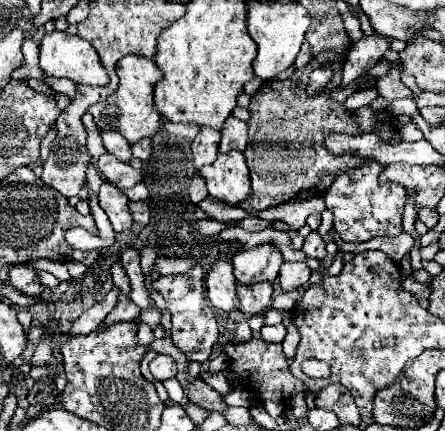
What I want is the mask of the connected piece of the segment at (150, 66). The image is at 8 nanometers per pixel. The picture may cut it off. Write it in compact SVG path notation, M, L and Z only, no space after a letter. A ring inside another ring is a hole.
M128 55L120 59L116 75L120 79L118 89L110 97L106 97L106 101L92 105L88 113L94 117L100 129L120 131L120 135L124 135L128 143L138 143L144 137L154 137L162 121L160 113L154 109L154 85L156 81L160 81L162 71L156 67L152 59Z

